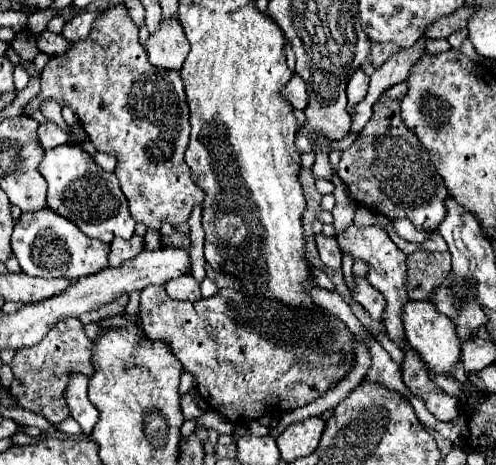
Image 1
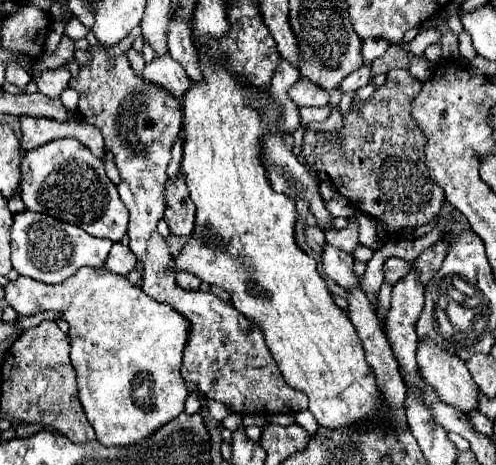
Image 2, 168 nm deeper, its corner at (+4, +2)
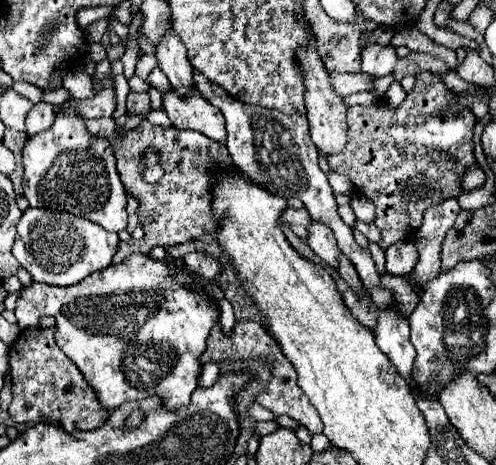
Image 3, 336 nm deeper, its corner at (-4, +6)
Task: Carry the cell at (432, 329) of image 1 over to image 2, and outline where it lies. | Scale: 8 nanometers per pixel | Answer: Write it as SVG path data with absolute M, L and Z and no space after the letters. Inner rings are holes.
M418 341L418 369L420 375L424 377L424 381L428 385L432 385L436 389L436 393L440 395L442 401L446 401L448 405L460 409L462 413L474 411L478 407L478 385L472 381L470 371L466 369L466 363L460 361L460 357L456 357L454 353L448 353L444 349L438 349L438 345L434 341Z

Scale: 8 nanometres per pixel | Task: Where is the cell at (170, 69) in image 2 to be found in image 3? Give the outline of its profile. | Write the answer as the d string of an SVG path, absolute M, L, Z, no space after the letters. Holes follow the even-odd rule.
M194 89L190 97L178 97L174 91L162 95L164 111L168 113L172 125L176 129L190 129L204 133L212 141L224 143L226 129L224 129L224 115L212 107L202 95Z

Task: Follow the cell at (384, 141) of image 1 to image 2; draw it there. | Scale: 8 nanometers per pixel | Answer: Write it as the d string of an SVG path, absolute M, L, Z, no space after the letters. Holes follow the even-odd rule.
M392 69L386 75L386 83L376 87L370 99L362 105L354 105L344 117L344 129L334 133L328 143L320 145L318 131L306 131L301 153L309 168L324 171L334 187L356 209L382 221L390 235L404 231L406 227L420 227L432 223L442 205L444 191L430 179L424 165L426 137L420 137L420 213L416 213L416 185L412 185L412 173L416 173L416 161L412 161L412 133L416 125L410 117L410 101L420 91L420 81L410 75L408 69ZM340 141L340 145L334 145Z

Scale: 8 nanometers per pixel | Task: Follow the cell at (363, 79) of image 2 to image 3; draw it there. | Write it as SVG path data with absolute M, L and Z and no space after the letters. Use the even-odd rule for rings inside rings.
M372 43L362 51L362 71L372 77L384 77L394 71L396 51L392 45Z

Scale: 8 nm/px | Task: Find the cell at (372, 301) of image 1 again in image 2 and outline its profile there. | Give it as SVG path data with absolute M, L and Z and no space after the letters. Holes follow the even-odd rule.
M328 245L322 255L324 273L346 291L360 287L360 279L354 275L354 269L352 269L352 259L354 259L352 255L348 255L332 245Z

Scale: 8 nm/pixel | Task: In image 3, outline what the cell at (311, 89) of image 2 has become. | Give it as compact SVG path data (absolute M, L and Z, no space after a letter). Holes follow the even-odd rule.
M336 73L330 77L332 87L340 97L360 93L360 91L372 91L374 87L374 77L368 77L366 73Z

